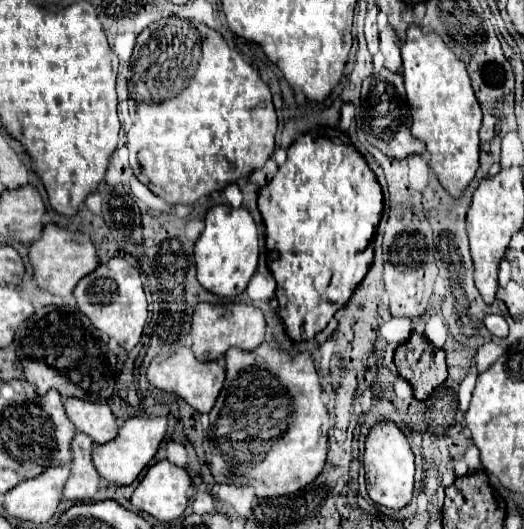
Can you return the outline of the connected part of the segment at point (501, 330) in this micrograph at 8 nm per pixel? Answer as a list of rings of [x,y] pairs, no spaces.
[[[487,316],[485,318],[485,326],[491,334],[499,336],[499,338],[505,338],[507,336],[507,322],[503,316]]]

